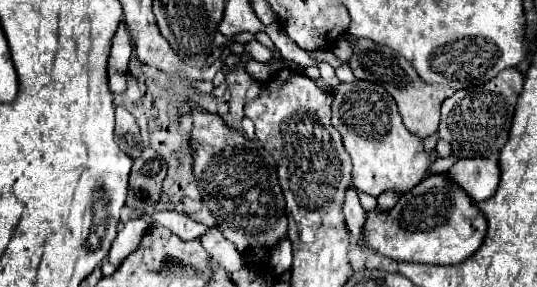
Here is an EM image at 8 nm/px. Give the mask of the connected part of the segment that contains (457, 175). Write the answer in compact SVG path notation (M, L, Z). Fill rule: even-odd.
M487 158L457 160L451 170L445 172L447 180L459 186L473 202L481 202L495 194L499 184L499 166Z

